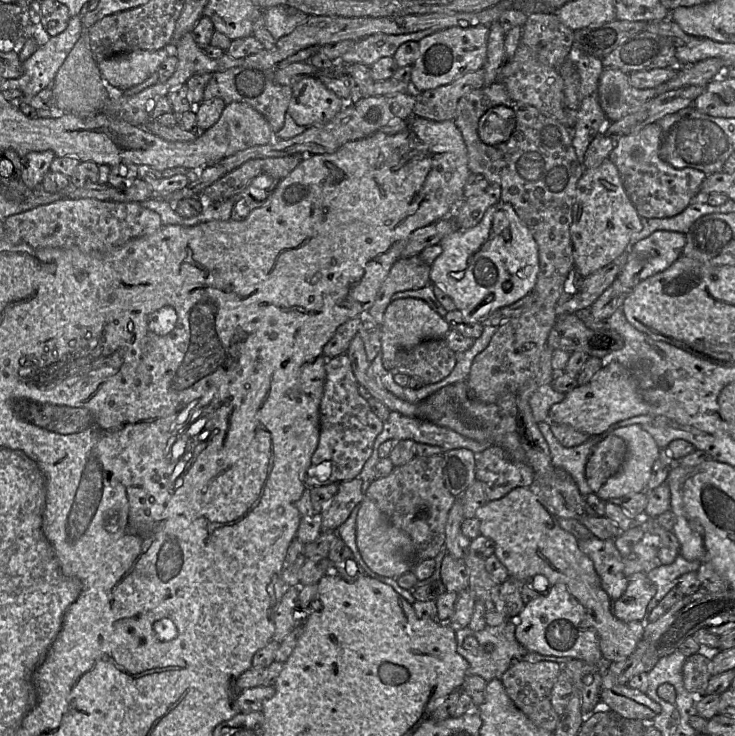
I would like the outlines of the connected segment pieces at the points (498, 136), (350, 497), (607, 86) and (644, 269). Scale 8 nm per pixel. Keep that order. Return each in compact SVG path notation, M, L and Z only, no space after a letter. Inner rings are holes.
M503 105L488 109L479 119L478 134L486 144L506 141L515 128L515 112Z
M357 477L338 483L337 493L321 512L321 530L336 531L344 523L352 510L364 499L362 480Z
M604 68L598 84L599 103L609 121L617 121L638 111L656 97L655 88L637 89L630 85L628 74Z
M658 230L633 244L618 274L622 285L633 290L648 277L666 270L682 256L686 236L681 232Z

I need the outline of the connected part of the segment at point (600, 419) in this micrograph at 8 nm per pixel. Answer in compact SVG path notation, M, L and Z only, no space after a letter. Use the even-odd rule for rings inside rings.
M612 361L605 362L589 383L577 386L560 403L554 404L549 417L591 436L604 433L616 422L648 412L649 406L639 393L635 379L624 366Z

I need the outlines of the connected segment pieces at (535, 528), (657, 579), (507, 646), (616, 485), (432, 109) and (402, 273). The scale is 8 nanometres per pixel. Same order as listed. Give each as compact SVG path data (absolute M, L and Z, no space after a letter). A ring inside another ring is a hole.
M517 487L511 490L503 498L488 501L477 509L475 518L480 522L480 534L491 539L495 545L494 555L507 568L509 575L519 580L531 583L531 587L537 590L531 576L543 575L550 585L562 583L569 592L584 606L587 620L594 627L599 639L599 646L606 663L621 661L630 656L643 638L644 621L624 622L618 619L612 611L612 600L601 586L600 578L593 566L592 560L578 547L577 539L558 525L558 521L544 504L544 501L536 494L532 487Z
M677 555L675 561L669 565L659 564L647 575L656 588L653 598L647 605L646 619L648 614L658 605L665 595L675 586L677 579L686 573L697 571L702 563L700 561L688 561Z
M508 620L497 626L486 625L483 630L473 631L469 627L463 627L456 630L457 651L466 659L469 664L468 674L475 674L484 678L487 682L492 679L500 679L504 672L509 668L513 660L539 662L539 661L552 661L559 664L564 664L568 660L574 659L570 657L558 657L553 655L543 655L537 652L525 649L515 637L515 624L513 621ZM468 636L474 636L479 642L477 653L470 653L463 647L464 640ZM492 643L493 650L491 652L485 651L485 644Z
M638 424L617 428L612 434L626 442L627 458L622 468L596 493L602 501L645 491L660 453L654 438Z
M480 68L469 72L452 83L439 86L417 96L413 116L435 121L454 120L461 97L485 85L485 71Z
M419 255L400 257L391 267L366 317L382 326L384 313L392 296L397 292L431 284L430 271L431 266L423 262Z

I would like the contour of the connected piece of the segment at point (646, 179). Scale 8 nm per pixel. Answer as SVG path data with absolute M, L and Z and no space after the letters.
M657 122L646 125L640 131L622 135L616 138L615 146L609 154L609 159L617 167L625 191L642 218L669 218L685 210L700 192L706 174L694 168L677 169L661 159L659 149L662 138L662 129Z

